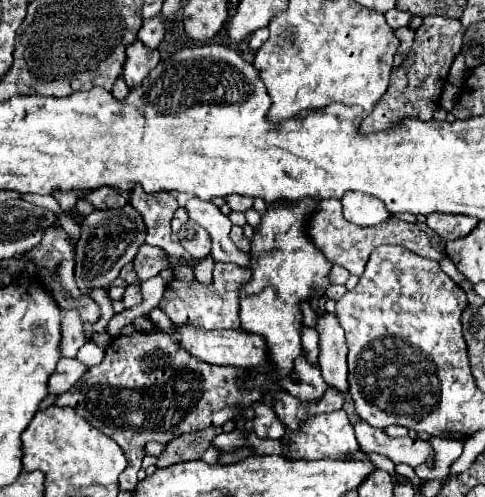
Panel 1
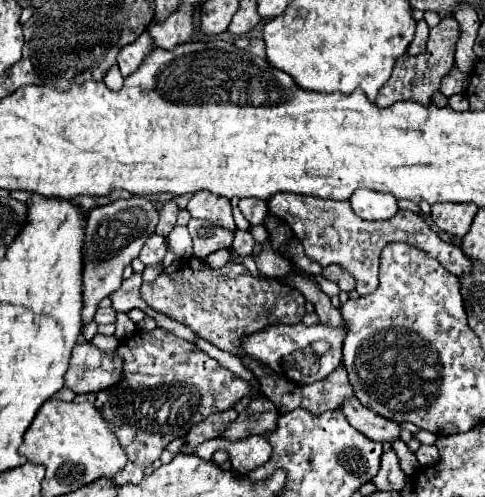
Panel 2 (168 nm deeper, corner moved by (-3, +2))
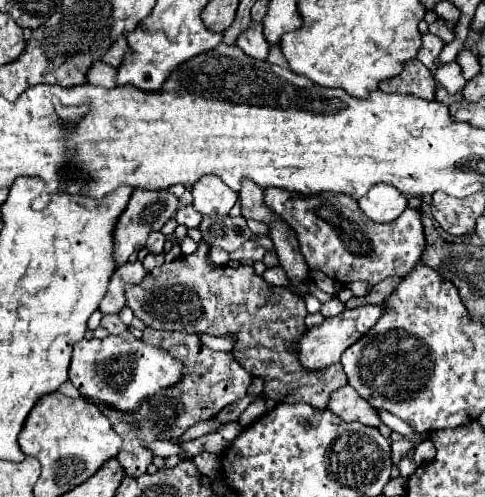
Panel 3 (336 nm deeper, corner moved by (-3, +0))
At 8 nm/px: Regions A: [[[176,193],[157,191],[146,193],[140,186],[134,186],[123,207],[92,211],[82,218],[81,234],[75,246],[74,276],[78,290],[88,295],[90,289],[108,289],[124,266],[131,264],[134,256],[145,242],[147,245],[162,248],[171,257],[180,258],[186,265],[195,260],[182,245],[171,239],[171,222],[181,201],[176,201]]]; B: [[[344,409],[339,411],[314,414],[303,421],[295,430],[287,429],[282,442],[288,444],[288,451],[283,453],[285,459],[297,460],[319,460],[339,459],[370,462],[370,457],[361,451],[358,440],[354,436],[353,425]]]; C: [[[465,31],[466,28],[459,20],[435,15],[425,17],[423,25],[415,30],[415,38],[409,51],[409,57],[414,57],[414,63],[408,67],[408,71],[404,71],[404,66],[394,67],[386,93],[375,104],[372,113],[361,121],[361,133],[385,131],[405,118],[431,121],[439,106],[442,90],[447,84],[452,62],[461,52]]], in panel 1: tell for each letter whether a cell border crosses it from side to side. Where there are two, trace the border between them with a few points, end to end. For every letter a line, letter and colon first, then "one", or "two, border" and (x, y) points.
A: two, border (128, 201), (142, 217), (146, 229), (145, 241)
B: one
C: one

